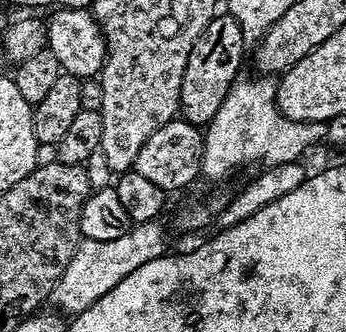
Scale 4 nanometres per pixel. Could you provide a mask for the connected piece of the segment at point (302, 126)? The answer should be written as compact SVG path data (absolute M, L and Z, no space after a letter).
M254 75L250 81L238 79L229 88L227 99L215 111L215 119L211 119L208 125L204 126L203 136L205 139L205 150L201 160L202 178L209 181L225 181L228 177L236 175L240 169L256 170L258 167L266 169L275 167L279 163L291 163L301 161L304 153L312 145L322 144L327 135L327 124L323 121L292 121L287 119L279 111L277 106L277 82L278 78L273 75Z

